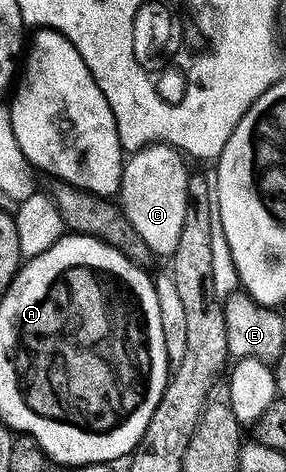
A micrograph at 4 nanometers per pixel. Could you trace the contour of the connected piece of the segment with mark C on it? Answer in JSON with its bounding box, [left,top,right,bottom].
[119,144,191,258]

